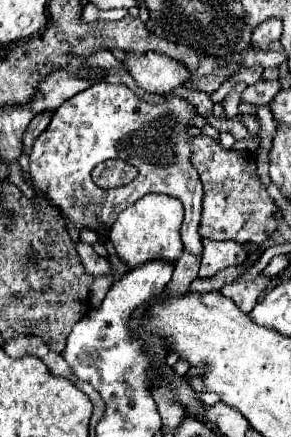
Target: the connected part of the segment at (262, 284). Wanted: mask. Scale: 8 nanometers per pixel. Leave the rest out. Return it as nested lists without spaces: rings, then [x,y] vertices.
[[[259,272],[255,278],[247,280],[247,282],[233,282],[233,284],[225,284],[221,288],[221,294],[231,298],[243,312],[251,312],[253,306],[257,304],[259,294],[269,286],[271,278],[265,276],[263,272]]]

